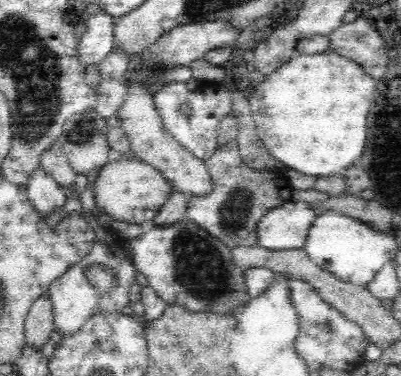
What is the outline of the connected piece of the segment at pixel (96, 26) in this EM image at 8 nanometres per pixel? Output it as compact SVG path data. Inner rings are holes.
M101 10L87 20L86 31L78 42L78 59L84 68L99 65L114 50L116 19Z

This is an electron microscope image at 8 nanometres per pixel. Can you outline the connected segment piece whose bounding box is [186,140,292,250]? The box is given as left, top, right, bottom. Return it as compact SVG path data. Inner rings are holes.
M236 140L219 146L209 159L204 160L204 164L212 178L214 191L207 196L193 197L187 203L188 221L201 226L231 250L258 246L258 222L270 210L292 198L292 188L285 173L252 171L246 167L239 155Z

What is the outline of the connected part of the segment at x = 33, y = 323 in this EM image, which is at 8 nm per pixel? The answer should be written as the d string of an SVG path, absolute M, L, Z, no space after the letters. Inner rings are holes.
M48 292L34 301L25 325L25 343L32 349L41 351L42 346L50 340L50 334L55 330L52 299Z

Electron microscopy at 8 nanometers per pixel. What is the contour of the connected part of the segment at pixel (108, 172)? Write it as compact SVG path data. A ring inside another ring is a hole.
M136 158L110 159L101 167L94 188L97 209L102 210L111 221L136 225L150 225L161 212L170 194L173 194L173 185L150 164Z

